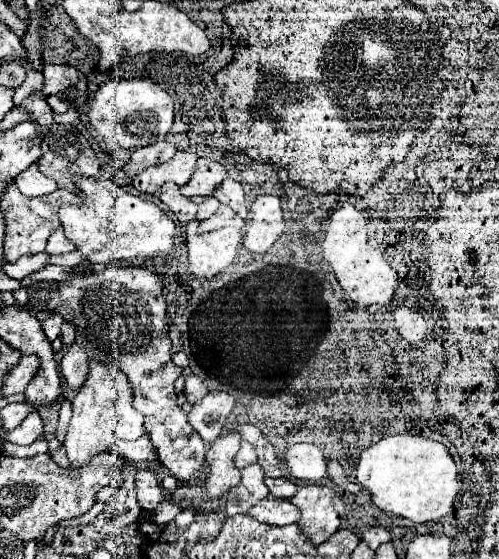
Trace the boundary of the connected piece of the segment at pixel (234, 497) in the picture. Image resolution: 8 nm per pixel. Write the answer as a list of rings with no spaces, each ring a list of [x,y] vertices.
[[[260,464],[242,468],[240,486],[226,494],[226,516],[246,514],[254,504],[268,496],[268,486],[264,484],[264,470]]]

